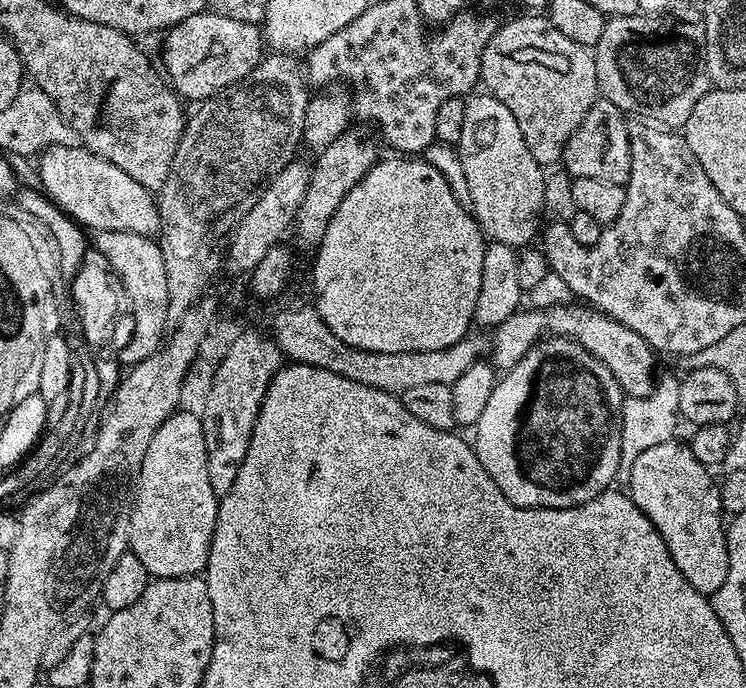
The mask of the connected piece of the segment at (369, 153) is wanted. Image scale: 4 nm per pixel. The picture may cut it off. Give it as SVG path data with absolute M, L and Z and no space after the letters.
M349 130L334 138L334 142L315 157L310 187L306 190L306 198L302 198L302 206L298 206L294 225L294 236L296 232L296 240L302 247L309 250L320 247L326 226L330 226L330 218L334 218L334 210L342 206L342 198L346 198L346 194L350 194L350 190L354 190L354 186L358 186L358 182L362 182L364 175L378 162L377 141L373 140L360 140L355 130Z

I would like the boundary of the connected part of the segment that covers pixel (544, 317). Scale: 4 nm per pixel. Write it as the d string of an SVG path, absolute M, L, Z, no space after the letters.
M565 302L549 308L533 307L529 311L516 312L491 333L492 357L490 360L497 369L513 368L532 349L532 345L543 340L545 336L568 336L586 350L590 350L590 354L594 354L594 358L598 358L598 362L602 362L606 370L610 370L610 374L614 374L614 378L629 397L647 396L651 393L654 387L652 371L656 368L658 356L634 330L607 316L599 308L593 308L584 302Z

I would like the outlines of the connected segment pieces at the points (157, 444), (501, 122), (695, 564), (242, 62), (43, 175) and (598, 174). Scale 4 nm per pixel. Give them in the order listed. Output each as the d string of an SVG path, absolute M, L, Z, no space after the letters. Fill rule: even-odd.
M173 412L158 434L150 438L136 487L136 506L130 518L128 547L138 554L149 577L165 580L194 576L208 567L210 542L214 538L220 500L210 484L206 462L204 421L192 412Z
M482 92L482 95L473 95L466 102L465 125L462 126L462 135L456 145L460 153L462 170L465 171L466 180L469 183L472 202L472 212L484 234L493 242L510 245L514 249L520 249L531 245L534 236L539 235L545 206L545 171L533 154L526 147L522 130L514 119L514 114L506 109L502 102L498 102L491 94Z
M673 438L642 450L642 454L638 454L634 461L634 470L630 470L626 492L642 510L642 514L650 518L662 542L666 542L666 550L670 550L674 566L682 570L682 578L686 578L694 590L711 594L718 590L718 586L722 586L722 582L726 582L726 516L720 506L717 481L712 481L708 473L711 472L709 465L698 462L691 447L678 441Z
M205 10L167 29L164 52L172 71L170 84L185 101L203 102L234 86L250 70L259 66L266 55L263 31L250 22L234 22L222 14ZM188 99L188 100L187 100Z
M60 144L39 153L40 180L48 199L85 229L101 232L138 232L155 237L161 229L160 210L153 193L130 174L83 146Z
M598 98L586 110L582 126L570 134L562 157L563 171L573 178L606 178L606 182L618 182L625 185L630 178L630 138L628 137L629 121L624 120L625 113L614 102Z

